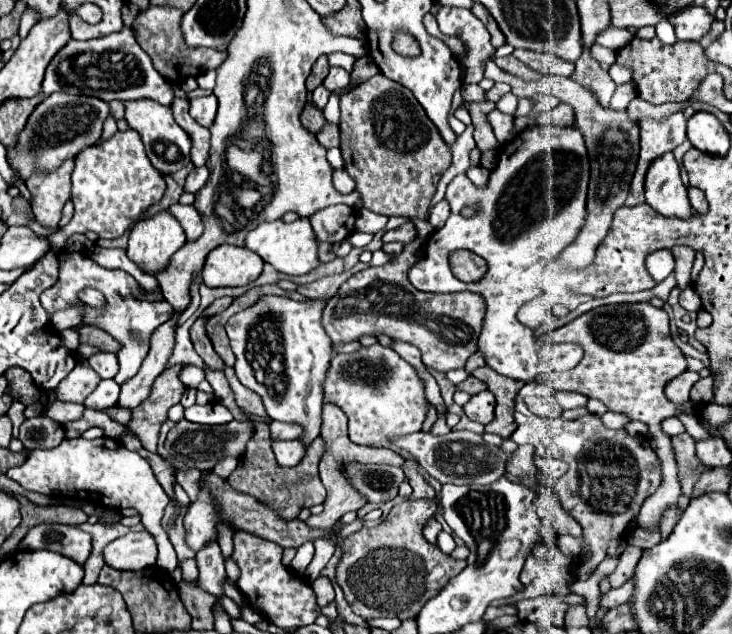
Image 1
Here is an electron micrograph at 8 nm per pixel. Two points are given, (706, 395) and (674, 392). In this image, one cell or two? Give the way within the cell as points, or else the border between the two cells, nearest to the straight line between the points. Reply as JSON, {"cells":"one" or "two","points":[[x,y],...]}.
{"cells":"two","points":[[691,399],[692,386],[694,386],[694,384],[696,384],[696,382],[698,382],[698,380],[700,380],[701,378]]}

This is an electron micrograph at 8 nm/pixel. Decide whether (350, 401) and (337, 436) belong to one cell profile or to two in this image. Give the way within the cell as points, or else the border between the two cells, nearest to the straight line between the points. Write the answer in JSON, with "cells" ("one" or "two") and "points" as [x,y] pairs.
{"cells":"two","points":[[323,404],[335,404],[344,412],[347,418],[348,436],[354,444],[396,451],[396,454],[402,456],[405,461]]}

